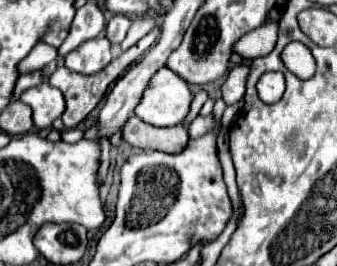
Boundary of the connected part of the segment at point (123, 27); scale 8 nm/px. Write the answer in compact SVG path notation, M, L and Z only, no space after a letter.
M112 16L106 24L106 38L118 46L124 38L126 38L126 32L130 28L130 20L126 16Z

